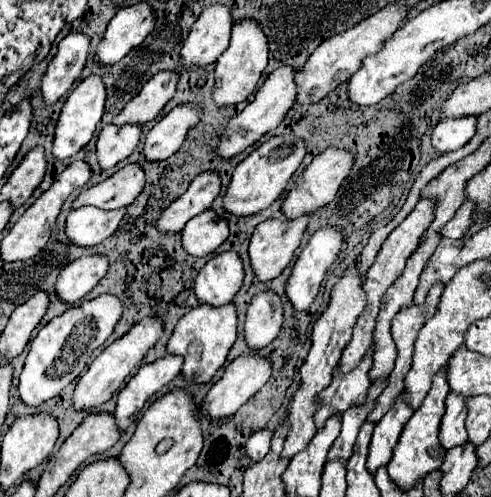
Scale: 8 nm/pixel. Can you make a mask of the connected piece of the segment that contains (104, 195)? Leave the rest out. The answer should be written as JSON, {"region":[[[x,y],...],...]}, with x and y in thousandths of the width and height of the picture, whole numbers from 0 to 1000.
{"region":[[[263,330],[198,374],[173,378],[149,406],[149,419],[165,414],[198,414],[206,423],[238,423],[255,419],[283,394],[295,374],[295,354],[283,330]]]}

